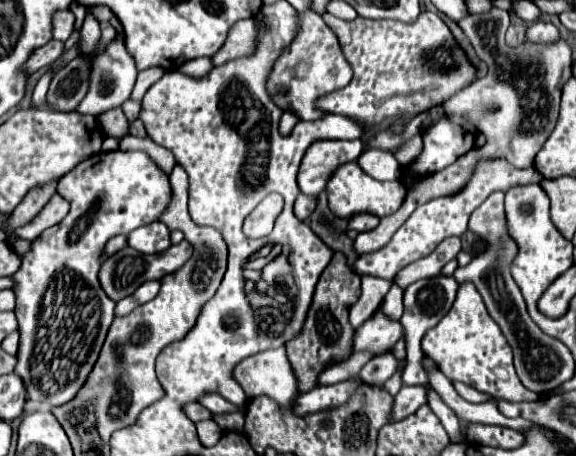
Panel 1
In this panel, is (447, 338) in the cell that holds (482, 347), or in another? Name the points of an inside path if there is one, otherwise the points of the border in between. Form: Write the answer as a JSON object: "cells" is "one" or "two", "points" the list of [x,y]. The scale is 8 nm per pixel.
{"cells":"one","points":[[448,342]]}

